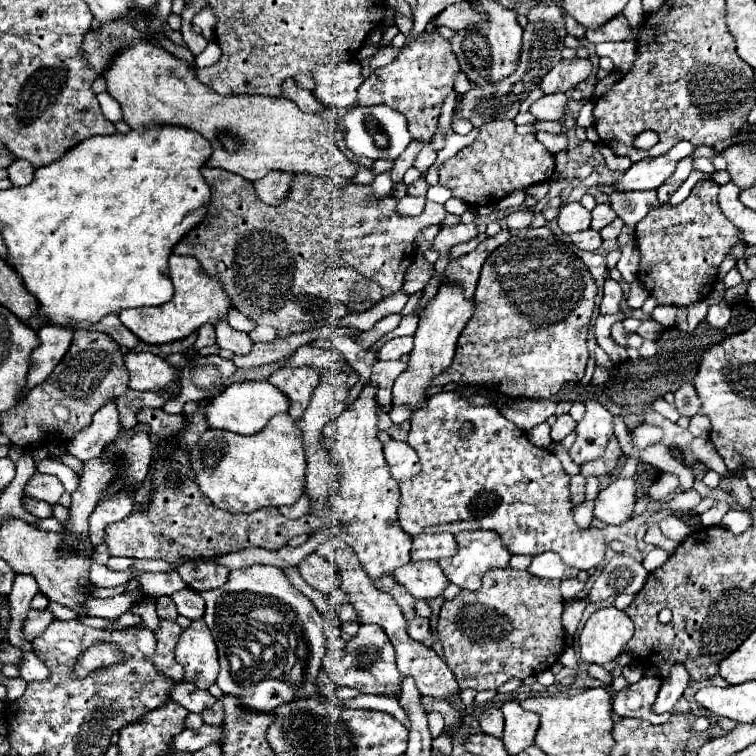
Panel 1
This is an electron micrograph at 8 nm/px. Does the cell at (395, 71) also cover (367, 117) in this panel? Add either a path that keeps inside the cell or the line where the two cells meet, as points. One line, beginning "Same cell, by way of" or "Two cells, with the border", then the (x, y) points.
Two cells, with the border (358, 105), (365, 107), (384, 105), (389, 106), (392, 110), (397, 110), (406, 117), (408, 130), (411, 132), (413, 139)

